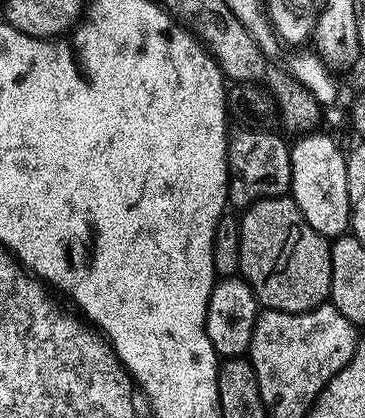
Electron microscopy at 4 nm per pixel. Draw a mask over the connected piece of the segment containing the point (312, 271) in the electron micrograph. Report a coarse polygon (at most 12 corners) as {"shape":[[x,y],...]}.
{"shape":[[293,196],[241,213],[240,276],[263,309],[311,312],[331,241]]}

